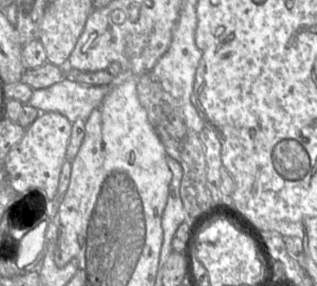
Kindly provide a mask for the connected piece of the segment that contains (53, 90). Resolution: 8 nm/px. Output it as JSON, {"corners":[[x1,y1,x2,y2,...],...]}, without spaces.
{"corners":[[64,77,60,82,47,88,34,90,28,104,38,109,40,112,60,113,71,123,74,123,79,119,86,121,92,111,101,104,104,97,110,92,111,89,112,87,110,85,82,85,72,79,72,77]]}

